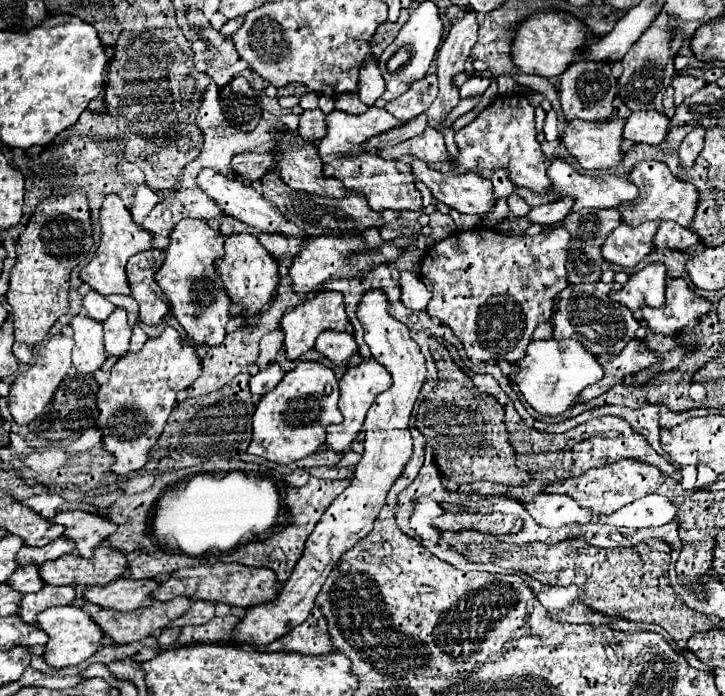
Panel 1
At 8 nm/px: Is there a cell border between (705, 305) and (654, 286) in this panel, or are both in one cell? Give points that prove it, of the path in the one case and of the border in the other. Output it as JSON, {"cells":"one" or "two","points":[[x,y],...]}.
{"cells":"two","points":[[641,309],[641,306],[647,305],[652,307],[661,307],[663,306],[663,304],[665,304],[665,288],[666,279],[668,279],[668,277]]}

